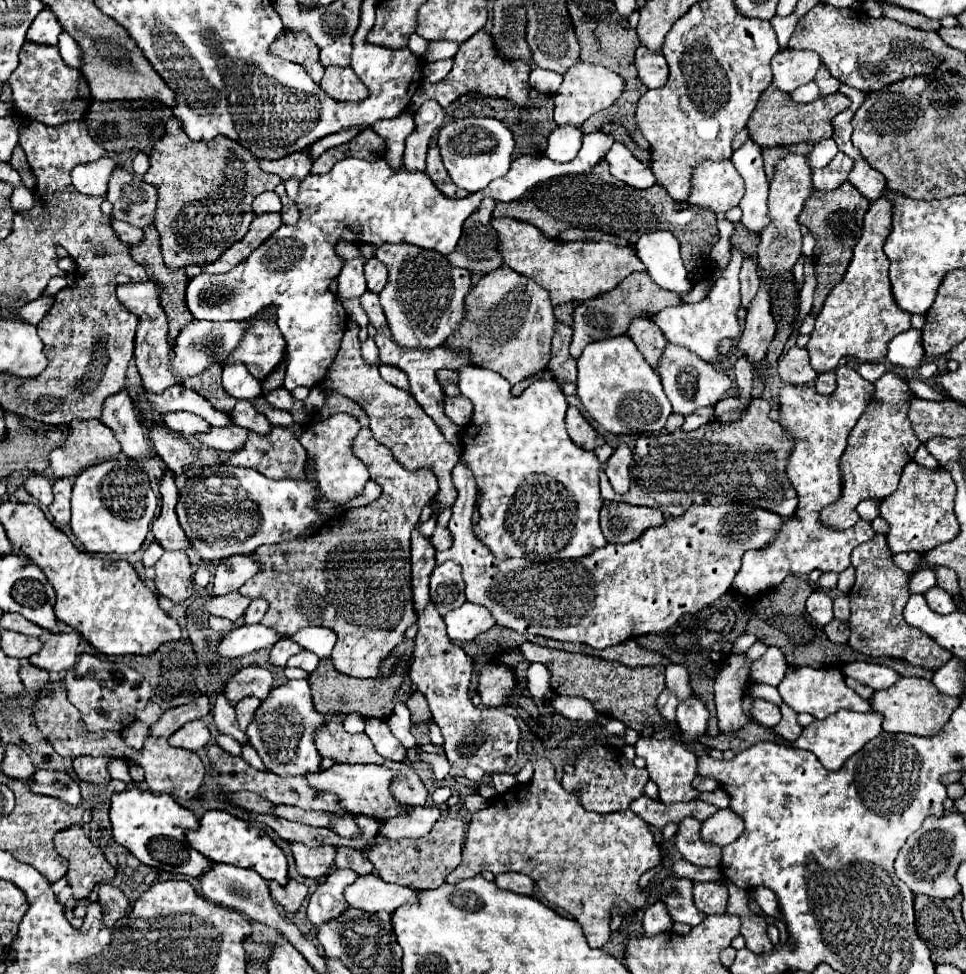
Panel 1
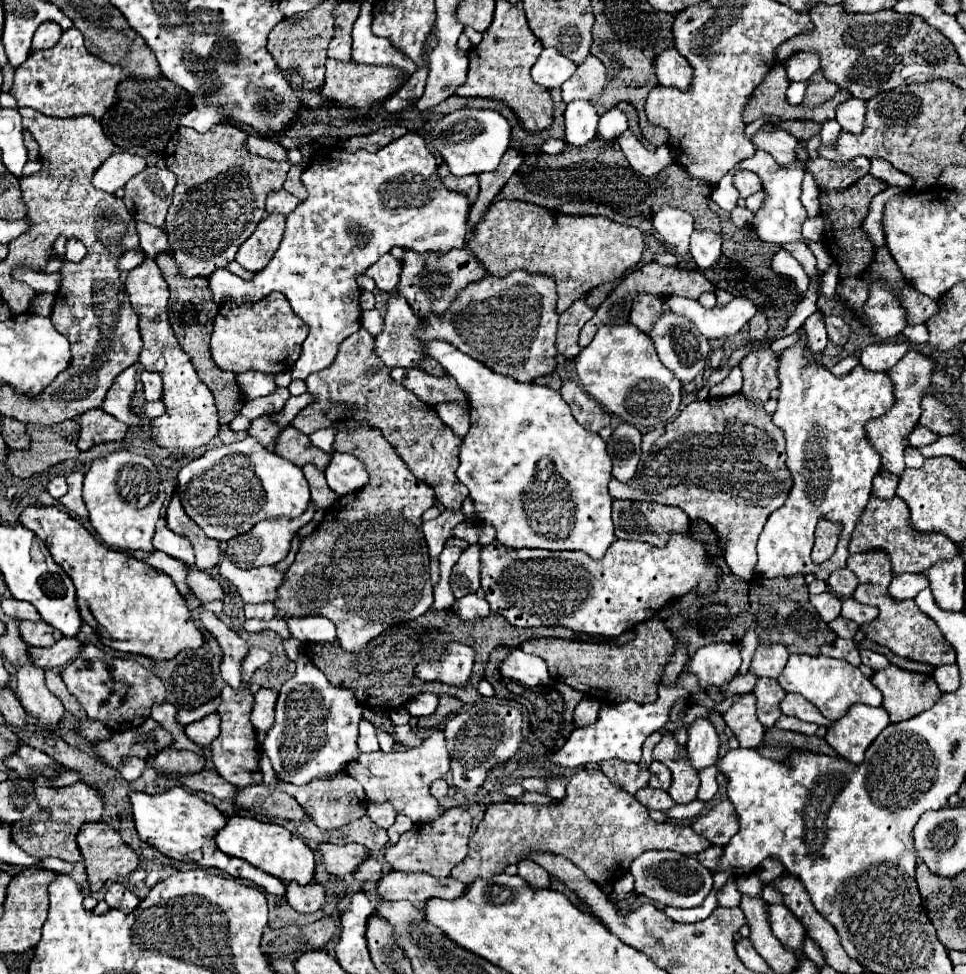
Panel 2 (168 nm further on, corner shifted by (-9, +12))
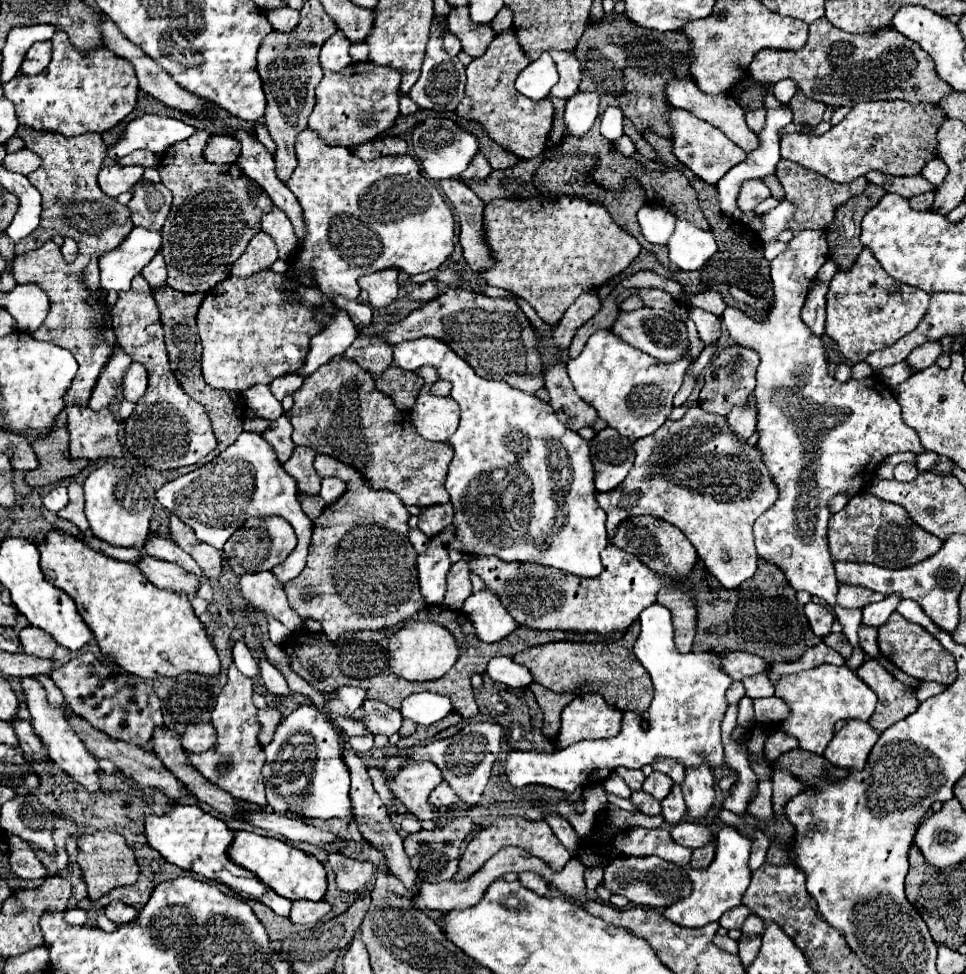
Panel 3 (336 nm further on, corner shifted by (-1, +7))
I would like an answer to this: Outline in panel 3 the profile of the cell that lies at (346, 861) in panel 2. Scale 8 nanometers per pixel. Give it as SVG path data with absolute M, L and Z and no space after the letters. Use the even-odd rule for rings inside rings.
M330 854L328 864L336 872L338 888L344 892L360 892L362 888L366 888L372 882L376 874L372 862L352 860L344 854Z

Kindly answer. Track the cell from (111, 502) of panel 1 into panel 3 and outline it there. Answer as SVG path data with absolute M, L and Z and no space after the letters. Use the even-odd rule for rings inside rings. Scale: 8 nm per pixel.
M110 462L96 468L84 482L86 518L90 530L98 540L112 546L136 546L150 534L150 518L154 512L156 496L146 476L136 474L130 468L116 468Z

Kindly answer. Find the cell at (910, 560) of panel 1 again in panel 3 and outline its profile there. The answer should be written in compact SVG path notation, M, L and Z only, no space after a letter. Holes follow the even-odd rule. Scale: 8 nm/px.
M860 492L846 504L846 508L830 518L828 546L832 560L868 562L882 568L904 568L936 554L942 542L912 522L902 506L880 500L868 492Z

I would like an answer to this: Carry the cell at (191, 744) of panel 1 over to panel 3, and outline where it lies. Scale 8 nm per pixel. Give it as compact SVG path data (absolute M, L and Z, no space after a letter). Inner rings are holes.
M190 724L182 734L182 748L186 752L206 752L216 744L216 730L212 724Z

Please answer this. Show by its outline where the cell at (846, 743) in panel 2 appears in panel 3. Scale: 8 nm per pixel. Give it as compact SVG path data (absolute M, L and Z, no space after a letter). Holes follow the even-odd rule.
M852 720L834 734L828 748L824 750L824 758L838 768L862 770L878 736L880 732L874 730L868 722Z

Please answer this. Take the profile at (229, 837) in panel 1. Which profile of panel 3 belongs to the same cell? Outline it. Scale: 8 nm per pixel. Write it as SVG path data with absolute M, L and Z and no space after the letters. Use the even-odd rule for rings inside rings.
M234 832L234 842L228 850L228 856L234 864L254 872L264 884L268 884L276 894L288 898L288 900L312 900L318 902L326 894L326 870L324 864L318 862L316 856L306 854L282 840L276 838L264 838L254 832Z

